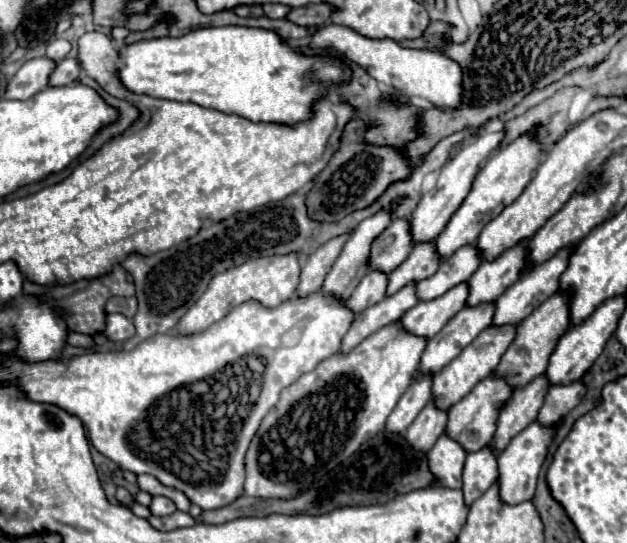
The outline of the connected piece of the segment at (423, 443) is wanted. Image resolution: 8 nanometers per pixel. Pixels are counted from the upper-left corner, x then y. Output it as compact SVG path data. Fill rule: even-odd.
M428 403L414 419L414 423L408 427L404 439L408 441L408 445L412 445L412 449L424 449L426 453L436 443L436 437L444 433L444 425L446 413L436 409L434 403Z

